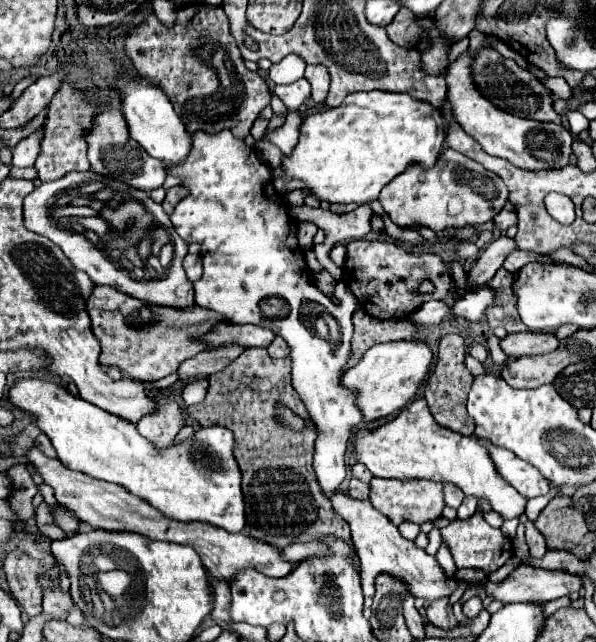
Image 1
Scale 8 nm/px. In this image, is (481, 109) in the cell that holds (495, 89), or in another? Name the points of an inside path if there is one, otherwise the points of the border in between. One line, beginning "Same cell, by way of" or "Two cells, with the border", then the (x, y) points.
Two cells, with the border (473, 57), (470, 75), (473, 77), (474, 87), (476, 87), (478, 93), (481, 93), (484, 99), (494, 104), (500, 111), (524, 118)

